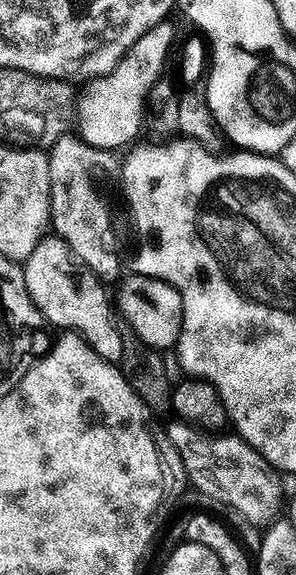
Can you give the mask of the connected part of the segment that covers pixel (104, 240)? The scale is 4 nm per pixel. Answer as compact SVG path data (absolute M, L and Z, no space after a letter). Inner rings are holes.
M65 134L47 149L50 162L50 228L70 246L72 253L98 277L101 284L112 286L121 279L120 256L112 237L112 216L96 190L96 167L106 156L105 149L90 146L76 134Z

